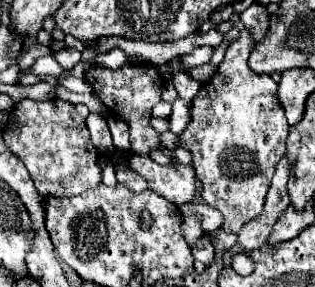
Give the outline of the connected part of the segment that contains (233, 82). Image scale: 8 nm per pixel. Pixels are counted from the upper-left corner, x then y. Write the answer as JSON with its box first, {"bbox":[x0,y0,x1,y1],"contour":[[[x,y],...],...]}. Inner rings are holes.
{"bbox":[180,30,290,232],"contour":[[[242,30],[240,38],[228,46],[224,62],[218,66],[214,78],[202,84],[202,88],[194,96],[190,106],[192,112],[190,124],[180,134],[180,146],[192,152],[194,170],[202,184],[200,190],[202,200],[224,216],[222,230],[232,230],[232,232],[236,232],[232,226],[244,226],[262,212],[264,196],[270,188],[276,164],[282,160],[286,152],[286,138],[290,132],[290,126],[284,118],[284,110],[276,96],[276,82],[270,76],[254,74],[248,68],[248,56],[252,48],[254,48],[252,36],[248,34],[248,30]]]}

